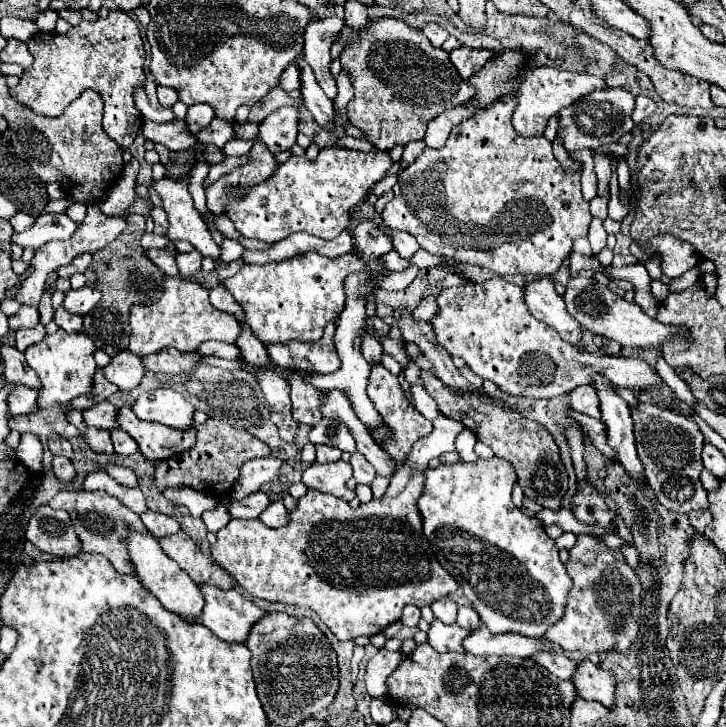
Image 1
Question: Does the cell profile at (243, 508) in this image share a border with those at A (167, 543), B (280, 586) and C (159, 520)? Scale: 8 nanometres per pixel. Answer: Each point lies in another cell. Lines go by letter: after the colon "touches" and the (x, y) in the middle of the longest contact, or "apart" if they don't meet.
A: apart
B: touches (245, 518)
C: apart

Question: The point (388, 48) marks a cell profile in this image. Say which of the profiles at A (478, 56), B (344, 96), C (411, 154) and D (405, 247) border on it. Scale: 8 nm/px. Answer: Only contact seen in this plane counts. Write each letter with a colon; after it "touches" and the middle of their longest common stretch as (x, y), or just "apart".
A: touches (455, 68)
B: touches (351, 85)
C: touches (413, 140)
D: apart

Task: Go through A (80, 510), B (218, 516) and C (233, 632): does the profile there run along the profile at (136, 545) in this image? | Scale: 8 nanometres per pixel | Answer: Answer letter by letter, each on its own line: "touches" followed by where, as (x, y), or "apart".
A: touches (127, 547)
B: apart
C: touches (204, 601)

